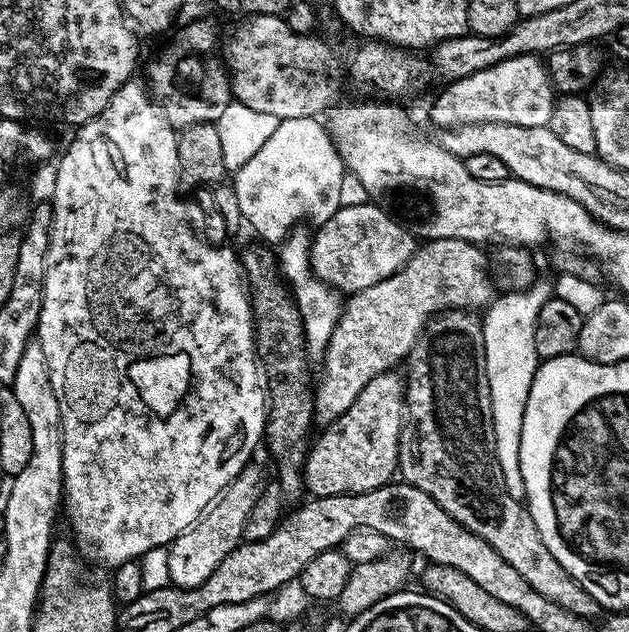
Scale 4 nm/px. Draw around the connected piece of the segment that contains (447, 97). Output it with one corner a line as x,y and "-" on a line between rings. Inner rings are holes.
537,55
508,58
488,70
449,81
430,108
431,118
438,124
446,124
442,126
504,122
529,128
547,127
552,118
556,93
550,83
547,65
538,60
541,59

